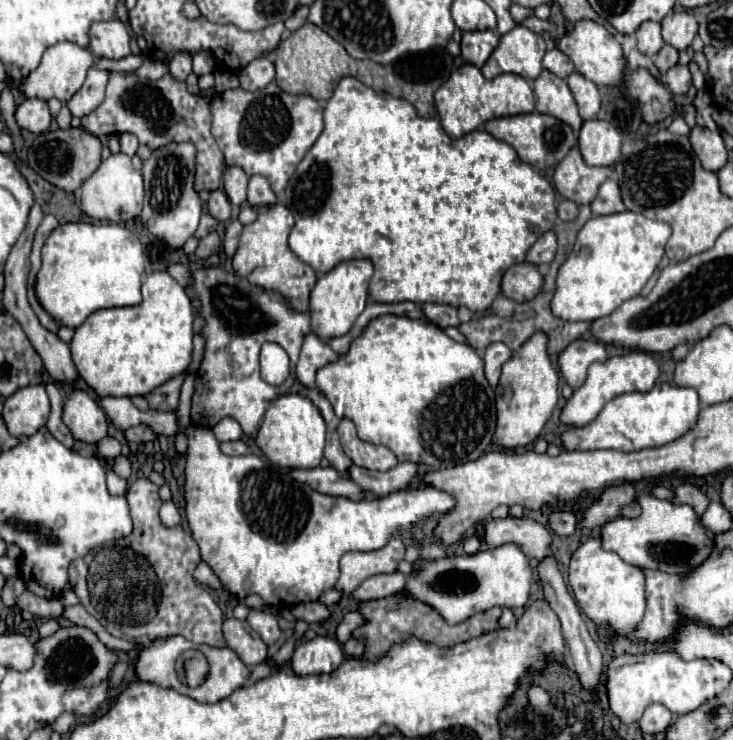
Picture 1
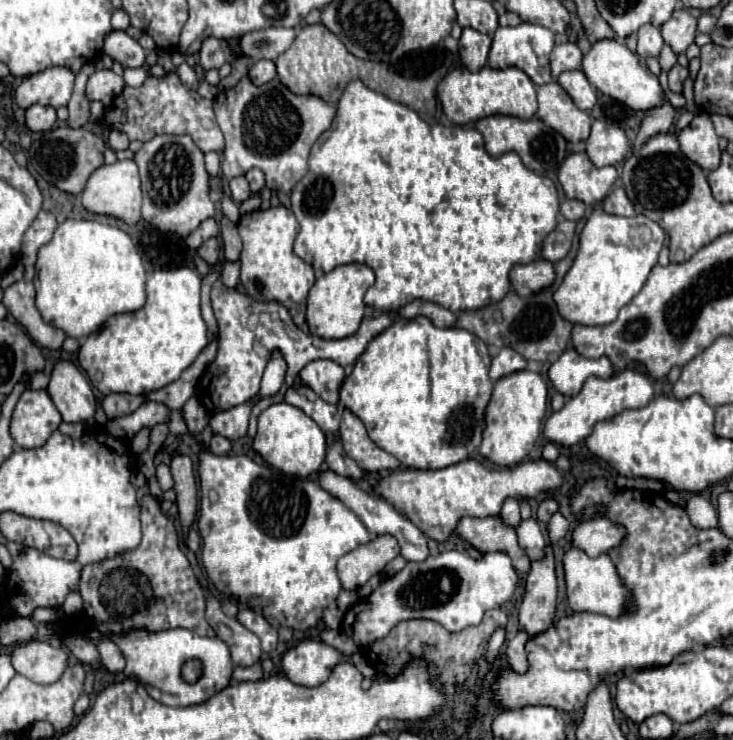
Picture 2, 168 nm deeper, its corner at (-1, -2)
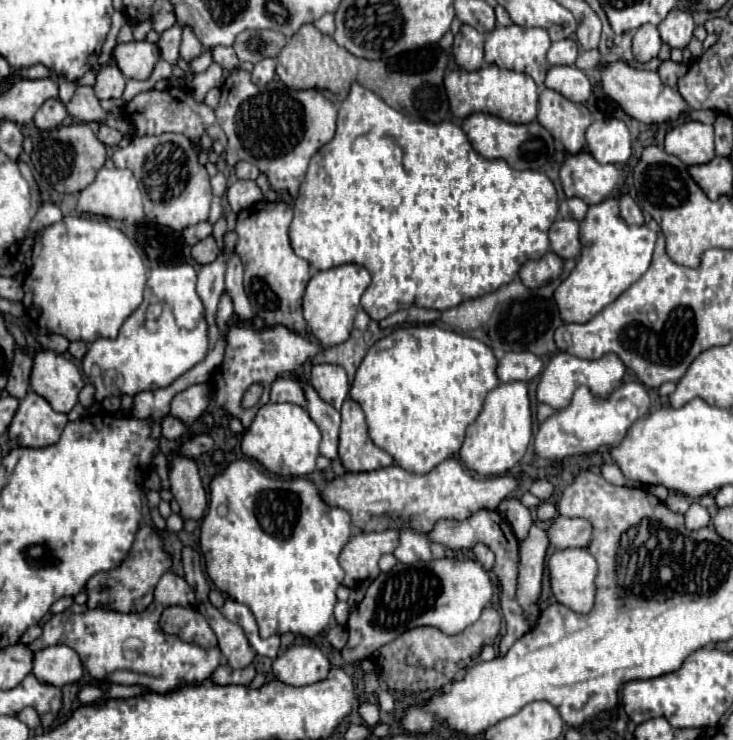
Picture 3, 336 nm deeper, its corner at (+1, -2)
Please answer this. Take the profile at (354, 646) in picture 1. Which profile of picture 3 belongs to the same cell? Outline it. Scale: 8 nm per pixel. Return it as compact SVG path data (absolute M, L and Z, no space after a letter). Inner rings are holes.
M333 626L333 628L327 632L327 638L329 638L329 642L333 644L333 648L341 650L348 640L348 632L344 626Z

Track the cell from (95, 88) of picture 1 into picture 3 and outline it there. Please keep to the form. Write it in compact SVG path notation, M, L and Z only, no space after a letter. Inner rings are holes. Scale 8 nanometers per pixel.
M105 66L99 74L97 74L97 82L93 86L95 96L99 100L111 100L111 98L121 98L123 90L125 90L125 76L121 74L121 70L117 66Z

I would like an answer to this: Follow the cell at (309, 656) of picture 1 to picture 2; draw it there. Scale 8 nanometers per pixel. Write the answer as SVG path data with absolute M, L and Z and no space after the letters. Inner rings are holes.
M303 640L283 654L281 668L285 676L301 686L319 686L325 682L343 654L321 640Z

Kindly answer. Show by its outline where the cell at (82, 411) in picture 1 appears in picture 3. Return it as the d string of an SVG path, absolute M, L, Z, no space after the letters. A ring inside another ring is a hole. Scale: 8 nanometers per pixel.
M43 350L33 358L31 388L47 398L53 410L69 414L79 402L79 392L85 382L79 368L65 356L53 350Z

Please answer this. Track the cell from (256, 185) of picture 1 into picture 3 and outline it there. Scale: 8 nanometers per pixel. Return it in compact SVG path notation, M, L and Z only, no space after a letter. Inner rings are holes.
M239 162L239 164L235 166L235 174L237 174L237 178L241 178L241 180L257 180L257 176L259 176L261 172L259 172L259 168L257 168L255 164Z

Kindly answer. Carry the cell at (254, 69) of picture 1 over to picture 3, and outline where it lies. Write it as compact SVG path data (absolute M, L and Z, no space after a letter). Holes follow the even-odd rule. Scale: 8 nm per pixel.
M265 58L265 60L257 62L253 72L251 72L251 76L253 76L255 84L267 84L275 76L275 60L273 58Z

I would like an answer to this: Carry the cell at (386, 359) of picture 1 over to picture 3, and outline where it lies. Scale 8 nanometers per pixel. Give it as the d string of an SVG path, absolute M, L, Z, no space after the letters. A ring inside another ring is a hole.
M437 324L401 326L369 348L357 368L349 396L361 404L367 416L369 438L381 450L389 452L397 466L413 474L427 474L439 462L459 454L467 426L475 422L485 396L499 384L495 366L497 360L493 350L481 340L461 336L453 330L443 330Z

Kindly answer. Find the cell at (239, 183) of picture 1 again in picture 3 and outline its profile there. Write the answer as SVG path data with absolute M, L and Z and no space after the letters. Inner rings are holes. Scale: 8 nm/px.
M237 180L229 186L227 200L233 212L241 212L243 208L249 208L251 204L263 200L263 192L257 188L253 180Z

